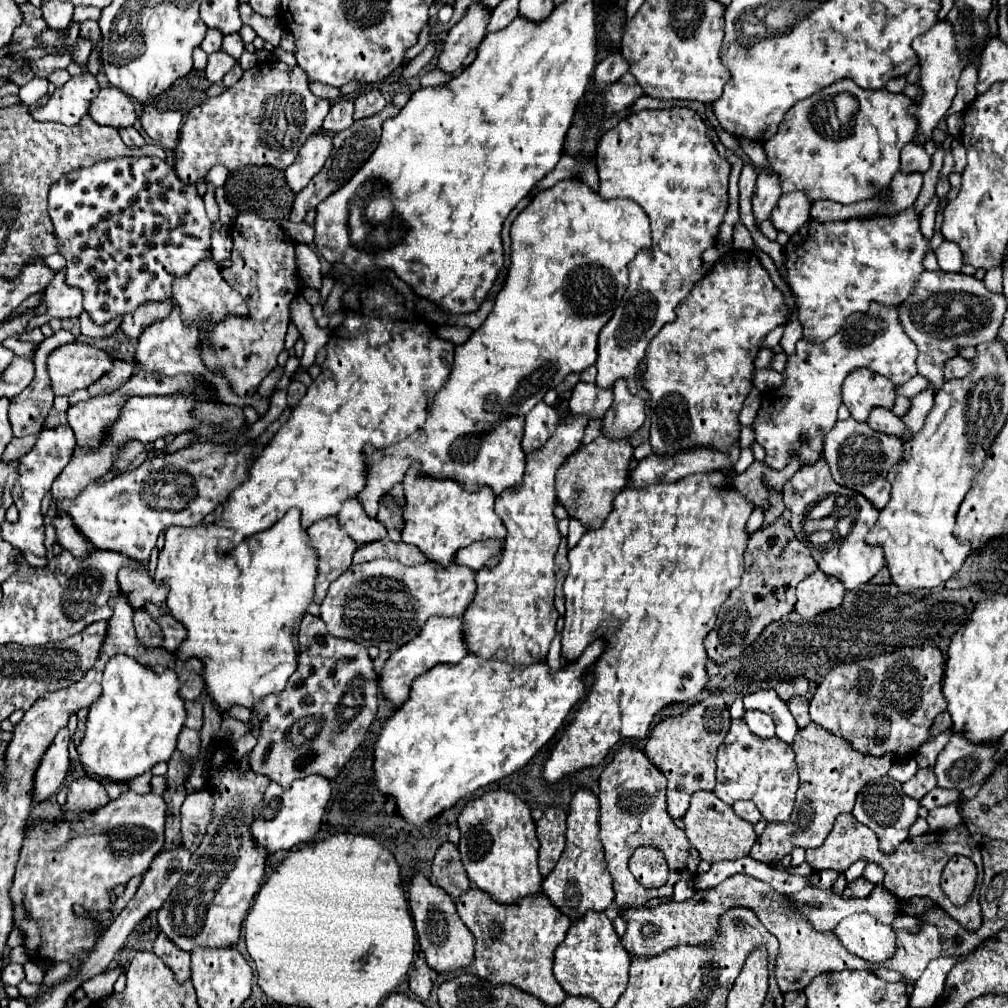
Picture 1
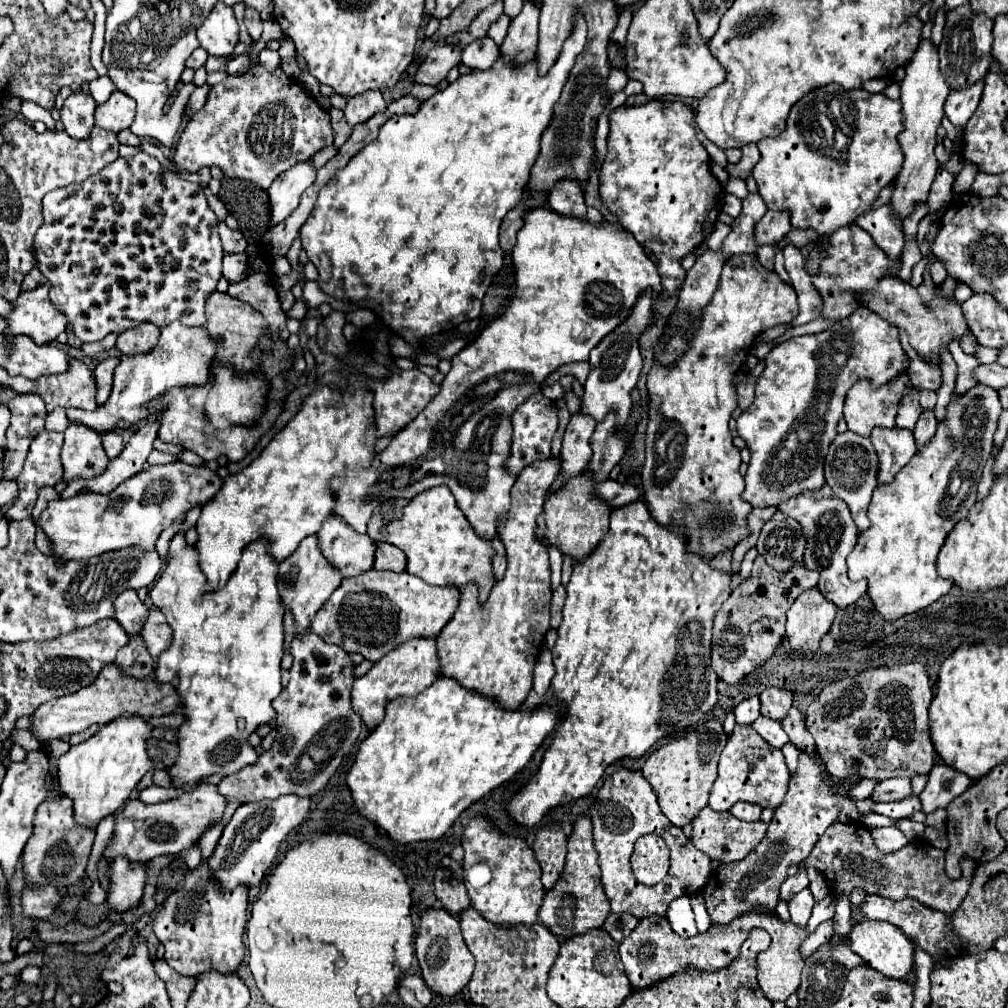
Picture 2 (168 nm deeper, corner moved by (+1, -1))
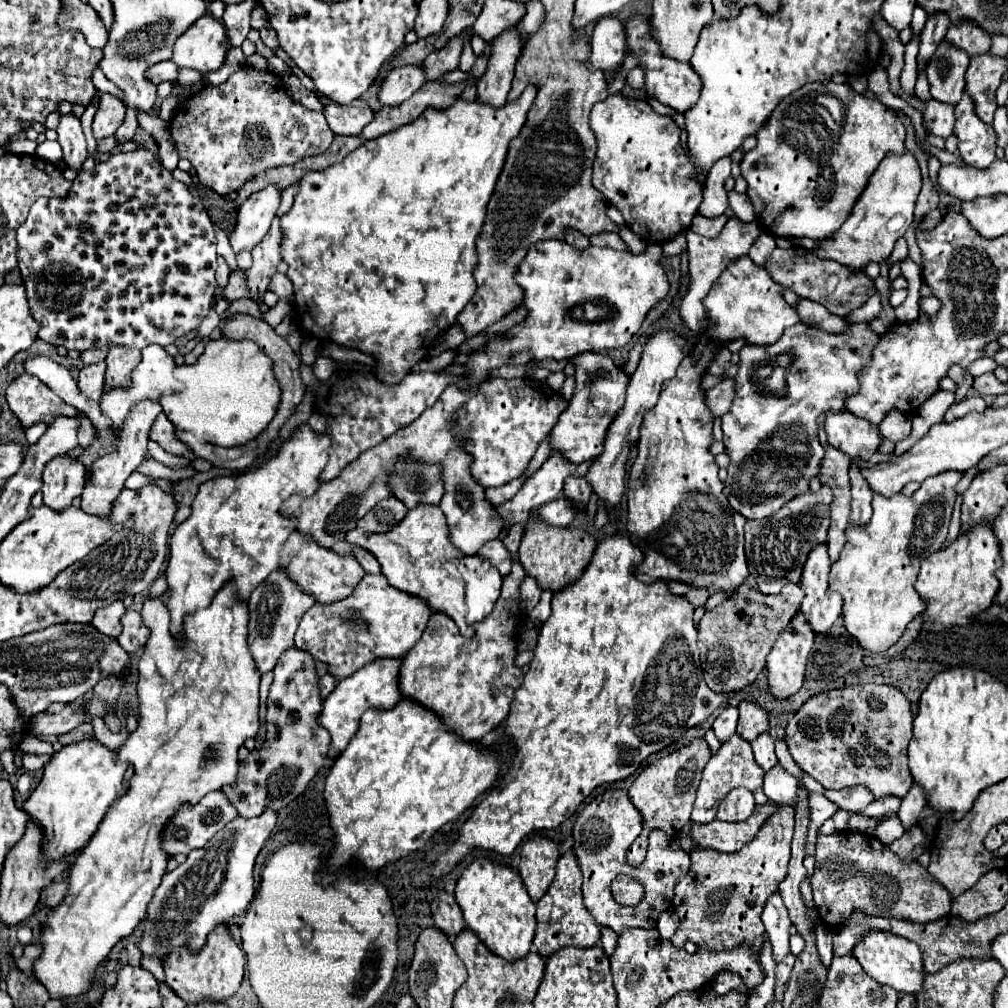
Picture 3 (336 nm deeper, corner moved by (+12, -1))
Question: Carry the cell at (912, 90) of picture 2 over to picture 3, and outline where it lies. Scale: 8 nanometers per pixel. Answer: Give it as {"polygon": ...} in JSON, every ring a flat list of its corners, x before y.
{"polygon":[[909,151,901,155,887,153,879,169,871,175,871,181,863,191,863,195,859,197,859,205,853,207,849,219,829,241,823,241,821,247,817,249,819,257,839,261,851,269,863,269,869,261,879,263,881,259,891,255,895,241,911,225,919,191,921,191,921,169,917,157]]}

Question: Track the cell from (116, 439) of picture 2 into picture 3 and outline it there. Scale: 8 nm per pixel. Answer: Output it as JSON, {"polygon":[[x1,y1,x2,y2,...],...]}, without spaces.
{"polygon":[[83,421,81,429,79,429,79,443,81,443,81,445,87,449,87,447,91,447,91,445,93,445,95,437,97,437,97,433,95,433,93,425,91,425,89,421]]}

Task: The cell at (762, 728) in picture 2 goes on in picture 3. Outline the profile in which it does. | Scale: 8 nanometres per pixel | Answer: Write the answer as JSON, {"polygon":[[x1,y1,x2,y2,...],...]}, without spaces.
{"polygon":[[761,733,759,737,755,737,755,741,751,741,751,747,753,747,753,753,755,753,757,763,765,771,769,771,777,763,775,747,773,747,773,737,769,733]]}

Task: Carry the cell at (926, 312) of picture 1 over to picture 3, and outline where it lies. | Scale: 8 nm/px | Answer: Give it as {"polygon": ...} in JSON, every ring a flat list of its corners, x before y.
{"polygon":[[793,247,787,251,775,249,769,255,765,269,773,277,773,281,777,281,779,285,789,287,799,297,819,301,833,315,839,315,839,317,845,317,853,309,859,309,861,305,865,305,869,297,875,295,875,283,873,279,869,279,869,275,865,275,865,271,851,271,847,269,847,265,839,265,837,261,831,261,831,259,821,259,817,253,805,251,803,247]]}

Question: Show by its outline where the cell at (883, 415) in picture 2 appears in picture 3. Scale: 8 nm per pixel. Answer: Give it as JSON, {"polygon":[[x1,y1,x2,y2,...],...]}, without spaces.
{"polygon":[[847,409,827,411,825,431,831,445,851,457,861,457,863,461,881,445,879,425,871,425,871,421,863,421,863,417,847,413]]}

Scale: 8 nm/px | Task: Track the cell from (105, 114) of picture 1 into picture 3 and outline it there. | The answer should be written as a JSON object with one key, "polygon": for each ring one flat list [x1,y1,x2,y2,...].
{"polygon":[[103,93,101,95,101,101,99,101,99,109,95,113,95,119,93,119,93,137,97,141,113,135,117,131,117,127,123,123,123,117,125,117,125,105,121,99,117,99,115,95,109,95,109,93]]}

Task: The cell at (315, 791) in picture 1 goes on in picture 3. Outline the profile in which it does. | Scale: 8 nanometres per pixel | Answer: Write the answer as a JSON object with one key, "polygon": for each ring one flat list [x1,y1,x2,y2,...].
{"polygon":[[265,809,259,817,253,817,253,819,245,819,245,817,237,815,233,821,229,821,225,825,225,831,221,837,211,837,211,841,207,841,207,845,203,849,191,851,187,855,187,861,181,863,175,871,165,873,159,889,155,891,153,901,147,907,147,921,143,925,143,937,141,937,141,945,139,945,141,953,157,955,159,959,165,959,173,949,181,947,183,943,187,943,193,951,199,951,207,939,207,933,213,931,215,925,221,925,221,923,231,925,233,917,243,913,255,895,253,865,255,865,255,859,257,859,263,843,267,841,269,833,273,831,275,823,277,823,277,811,273,811,273,809]]}

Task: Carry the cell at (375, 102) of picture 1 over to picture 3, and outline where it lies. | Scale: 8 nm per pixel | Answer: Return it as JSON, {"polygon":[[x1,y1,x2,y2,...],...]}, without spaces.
{"polygon":[[323,99,325,119,335,135,359,135,361,129,373,119,373,109,365,101,353,101,351,105,335,105]]}

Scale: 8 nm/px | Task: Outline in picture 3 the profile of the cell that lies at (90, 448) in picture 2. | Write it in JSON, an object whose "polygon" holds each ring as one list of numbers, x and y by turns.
{"polygon":[[57,455,43,469,43,501,55,511,63,511,83,493,87,469,79,457]]}

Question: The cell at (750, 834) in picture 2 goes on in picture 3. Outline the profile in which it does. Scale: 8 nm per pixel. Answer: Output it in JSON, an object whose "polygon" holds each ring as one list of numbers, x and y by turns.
{"polygon":[[773,803,757,807,747,821,741,823,719,823,717,819,707,825,691,825,691,839,695,845,705,849,715,849,721,853,735,853,745,843,749,843,765,819,775,811]]}

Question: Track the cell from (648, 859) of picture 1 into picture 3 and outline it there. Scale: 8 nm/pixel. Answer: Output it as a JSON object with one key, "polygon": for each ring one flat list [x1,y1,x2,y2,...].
{"polygon":[[693,739,691,743,687,743,687,745,679,747,677,751,669,753,667,757,651,763,651,765,647,765,637,775,637,779,629,787,629,797,631,797,633,805,641,811,645,829,635,839,631,847,629,847,629,851,627,851,627,863,641,865,645,861,649,831,653,827,659,827,659,829,667,831,669,835,675,835,675,833,679,833,681,827,685,827,689,823,693,801,695,801,695,791,699,787,701,773,703,773,705,765,707,765,709,757,711,757,711,751,709,751,707,741,705,739]]}

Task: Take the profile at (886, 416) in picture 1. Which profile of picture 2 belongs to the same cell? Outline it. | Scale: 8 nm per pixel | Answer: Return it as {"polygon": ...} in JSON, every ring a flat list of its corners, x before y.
{"polygon":[[874,429,870,437,878,453,878,485,894,481,894,475,914,457,916,441,908,429]]}

